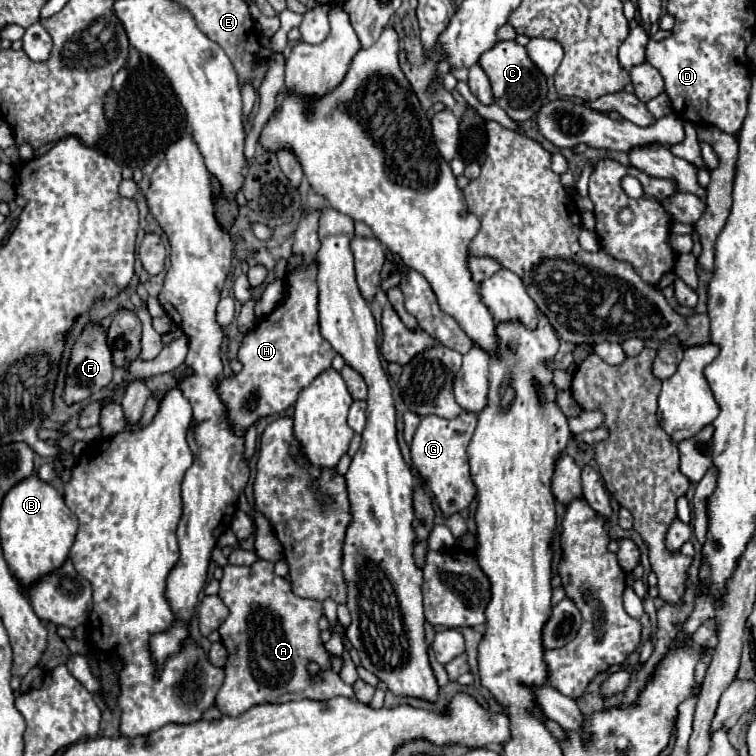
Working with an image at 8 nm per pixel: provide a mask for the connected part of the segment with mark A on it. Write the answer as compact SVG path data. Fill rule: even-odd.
M256 561L250 567L226 565L218 597L230 611L218 629L222 645L228 651L228 661L224 665L226 679L216 693L216 707L220 713L236 717L260 703L286 703L300 699L328 701L338 695L354 695L352 687L330 667L324 667L314 677L310 675L308 663L330 661L318 629L322 603L296 597L290 583L272 571L270 561Z

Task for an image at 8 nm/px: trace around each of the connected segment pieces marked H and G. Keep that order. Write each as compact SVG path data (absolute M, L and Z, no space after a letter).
M290 255L288 257L288 275L286 275L286 297L284 301L268 315L264 317L256 327L252 327L238 349L238 361L242 363L242 371L234 373L232 377L224 377L216 391L220 401L226 407L226 417L230 423L230 429L238 435L244 437L246 431L250 429L250 425L254 425L258 419L262 417L270 417L276 413L286 411L290 405L296 403L298 393L308 387L312 383L312 379L316 379L324 369L330 367L336 351L332 349L332 345L320 335L320 327L318 327L318 287L316 287L316 259L306 265L302 261L300 255Z
M462 411L454 419L426 415L426 417L422 417L422 421L416 429L416 435L412 439L412 447L410 447L412 465L420 471L420 477L428 483L430 491L434 493L436 503L440 505L440 509L446 517L466 509L476 495L476 487L470 477L468 455L466 455L466 447L476 429L476 421L478 421L478 417L470 411Z

